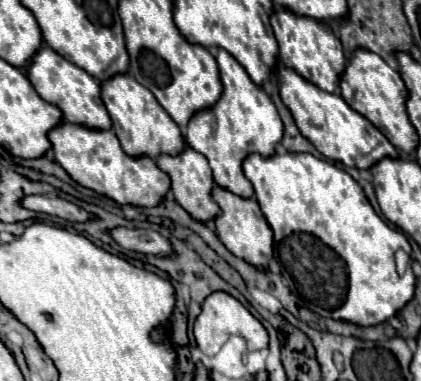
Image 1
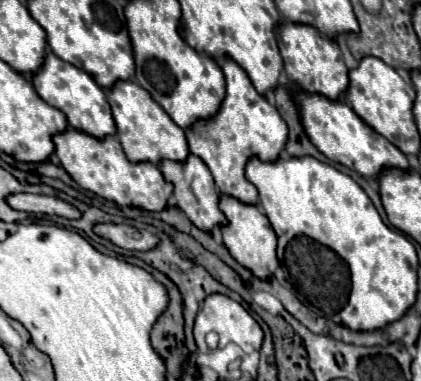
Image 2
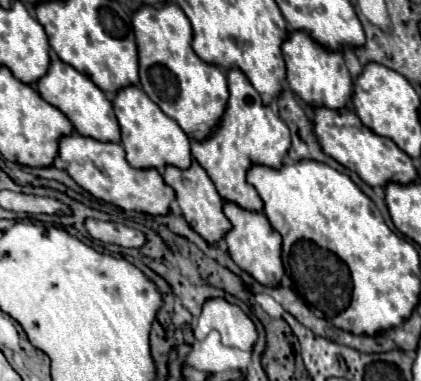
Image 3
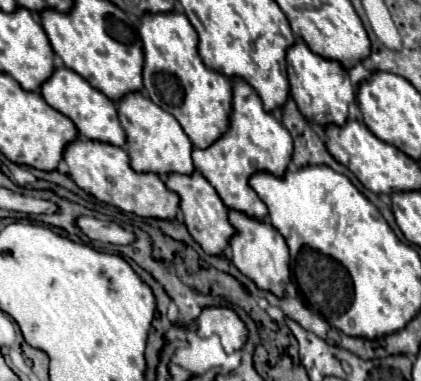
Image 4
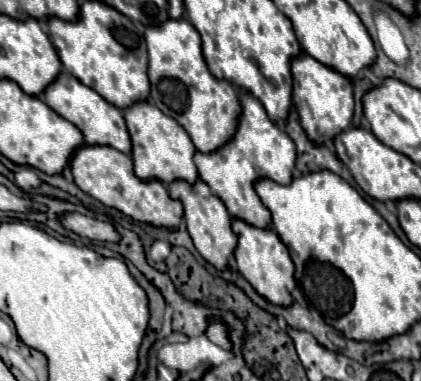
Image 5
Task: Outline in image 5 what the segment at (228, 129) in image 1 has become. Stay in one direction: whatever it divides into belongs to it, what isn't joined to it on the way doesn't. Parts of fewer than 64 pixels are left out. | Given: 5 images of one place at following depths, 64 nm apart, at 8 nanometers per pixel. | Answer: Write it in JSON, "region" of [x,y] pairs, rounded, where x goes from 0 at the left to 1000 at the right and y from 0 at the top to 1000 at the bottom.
{"region":[[[575,247],[570,273],[575,273],[575,304],[556,362],[513,399],[499,404],[466,399],[461,425],[470,436],[475,472],[485,472],[499,488],[504,509],[532,530],[551,572],[565,572],[608,598],[637,598],[646,567],[608,514],[603,478],[641,467],[656,472],[660,483],[689,483],[703,430],[703,383],[684,362],[684,352],[637,310],[618,262],[608,262],[594,247]]]}

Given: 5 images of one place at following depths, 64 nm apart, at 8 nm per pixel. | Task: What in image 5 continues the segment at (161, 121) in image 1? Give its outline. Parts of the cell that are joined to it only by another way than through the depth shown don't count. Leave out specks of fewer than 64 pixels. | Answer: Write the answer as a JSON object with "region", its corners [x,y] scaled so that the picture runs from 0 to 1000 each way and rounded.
{"region":[[[323,268],[295,289],[295,310],[314,362],[318,451],[333,462],[333,472],[380,472],[390,483],[404,483],[409,472],[447,472],[447,483],[461,483],[470,472],[456,420],[466,383],[418,315],[385,299],[361,268]]]}

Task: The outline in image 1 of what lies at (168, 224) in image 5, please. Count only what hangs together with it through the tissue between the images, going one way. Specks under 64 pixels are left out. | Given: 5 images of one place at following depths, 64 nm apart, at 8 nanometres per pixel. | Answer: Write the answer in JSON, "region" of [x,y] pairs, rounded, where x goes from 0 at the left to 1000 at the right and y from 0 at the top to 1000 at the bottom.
{"region":[[[147,320],[128,341],[119,341],[114,362],[124,373],[133,425],[166,457],[171,472],[181,472],[200,493],[223,499],[228,509],[276,525],[280,535],[366,546],[404,499],[404,467],[371,436],[371,425],[347,409],[314,415],[295,404],[276,352],[261,341],[228,346],[190,325]]]}

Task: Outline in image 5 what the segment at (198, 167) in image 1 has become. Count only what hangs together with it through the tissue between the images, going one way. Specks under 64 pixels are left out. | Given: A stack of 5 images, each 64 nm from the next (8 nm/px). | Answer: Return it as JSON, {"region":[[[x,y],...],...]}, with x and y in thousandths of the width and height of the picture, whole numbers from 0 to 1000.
{"region":[[[418,472],[399,488],[399,504],[413,525],[428,525],[437,535],[437,577],[447,593],[447,614],[456,619],[475,672],[518,709],[542,703],[542,688],[561,656],[561,614],[551,609],[551,567],[537,551],[532,530],[513,520],[480,472],[470,472],[466,483]]]}

